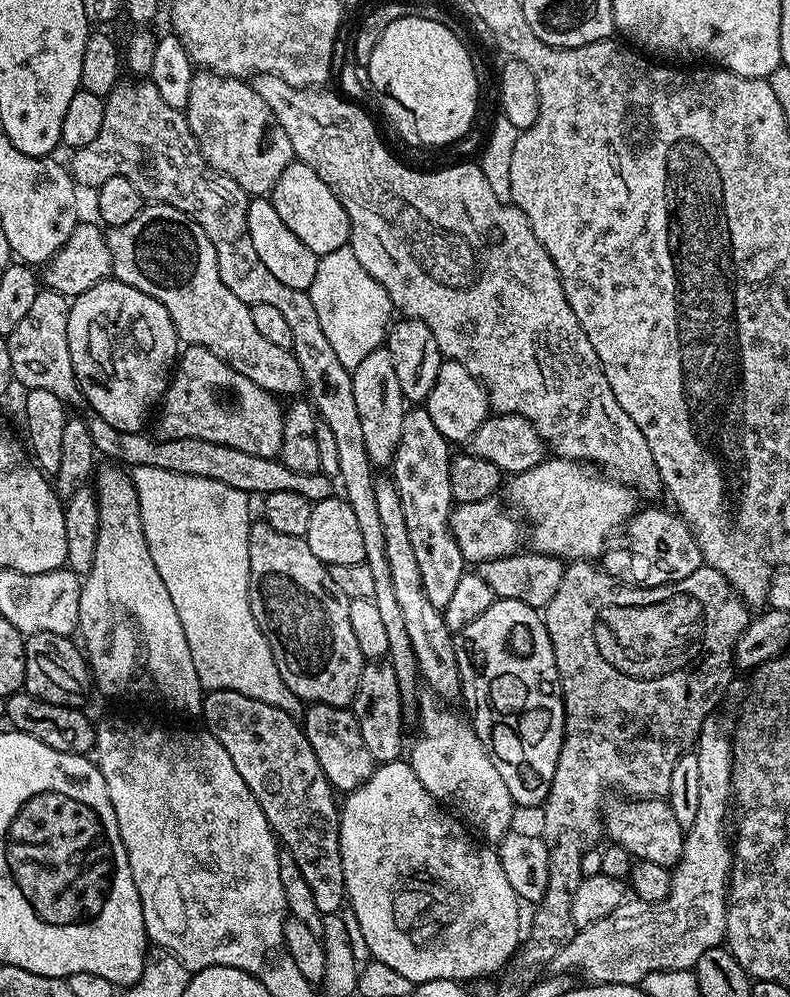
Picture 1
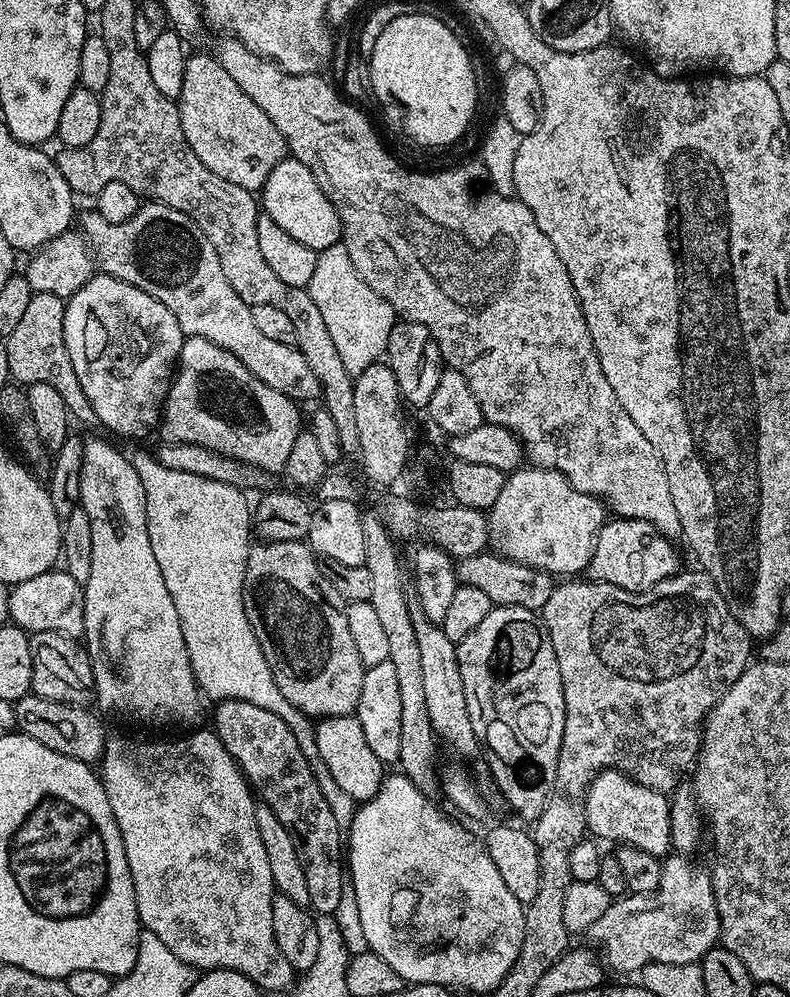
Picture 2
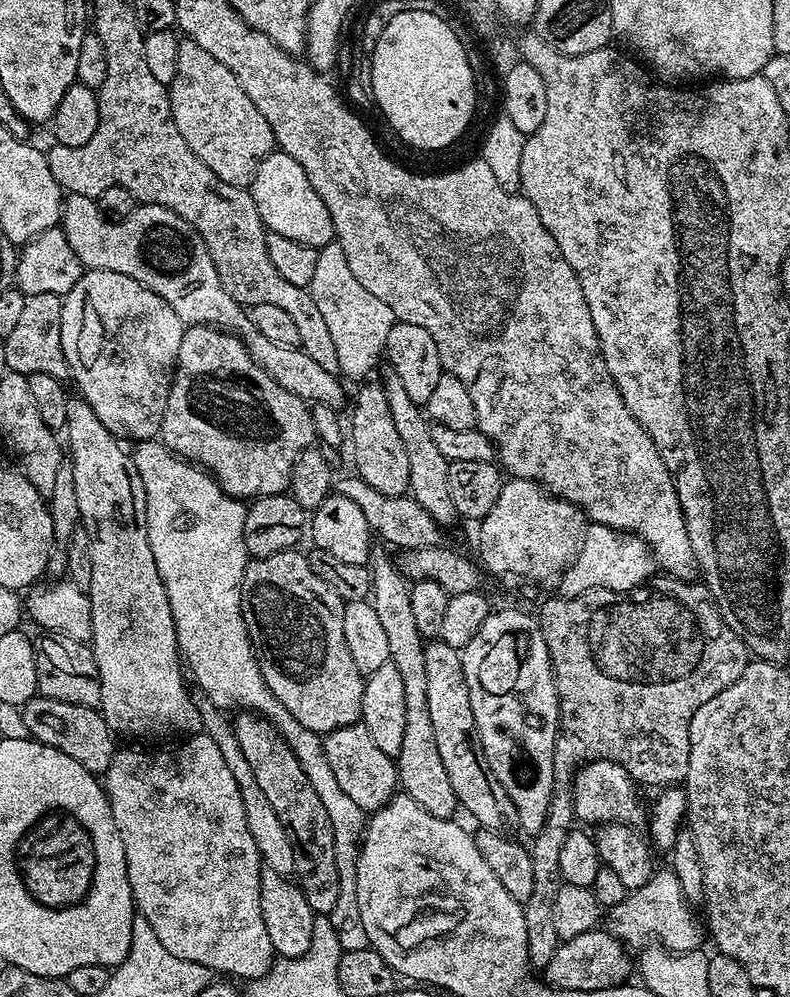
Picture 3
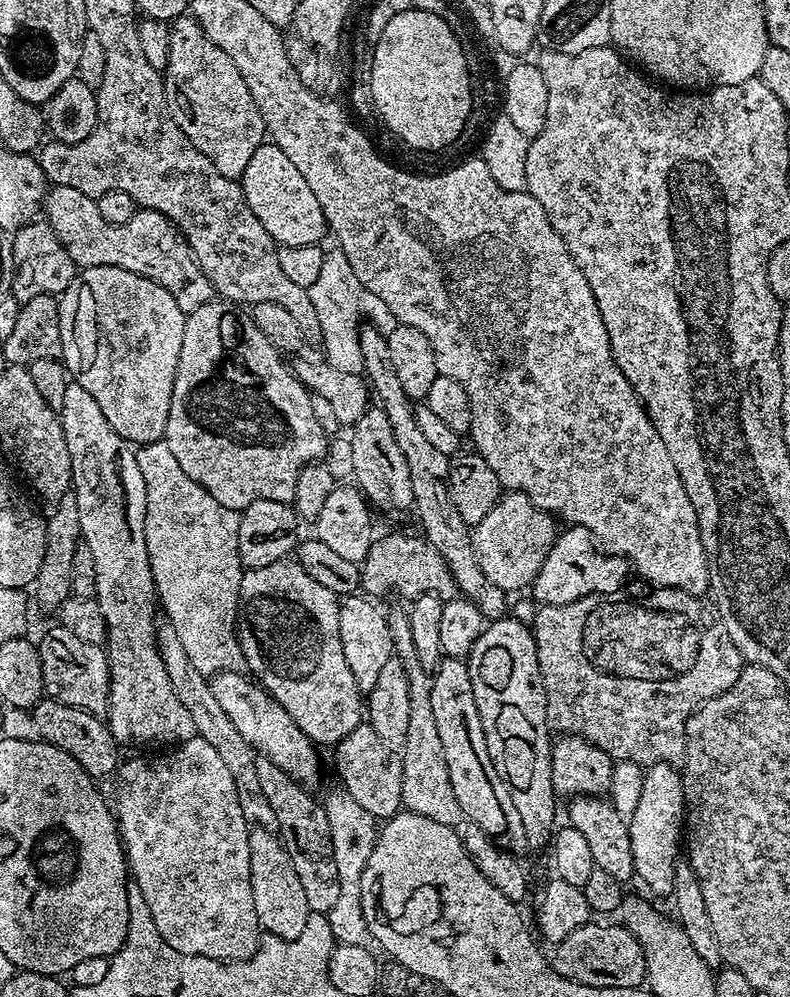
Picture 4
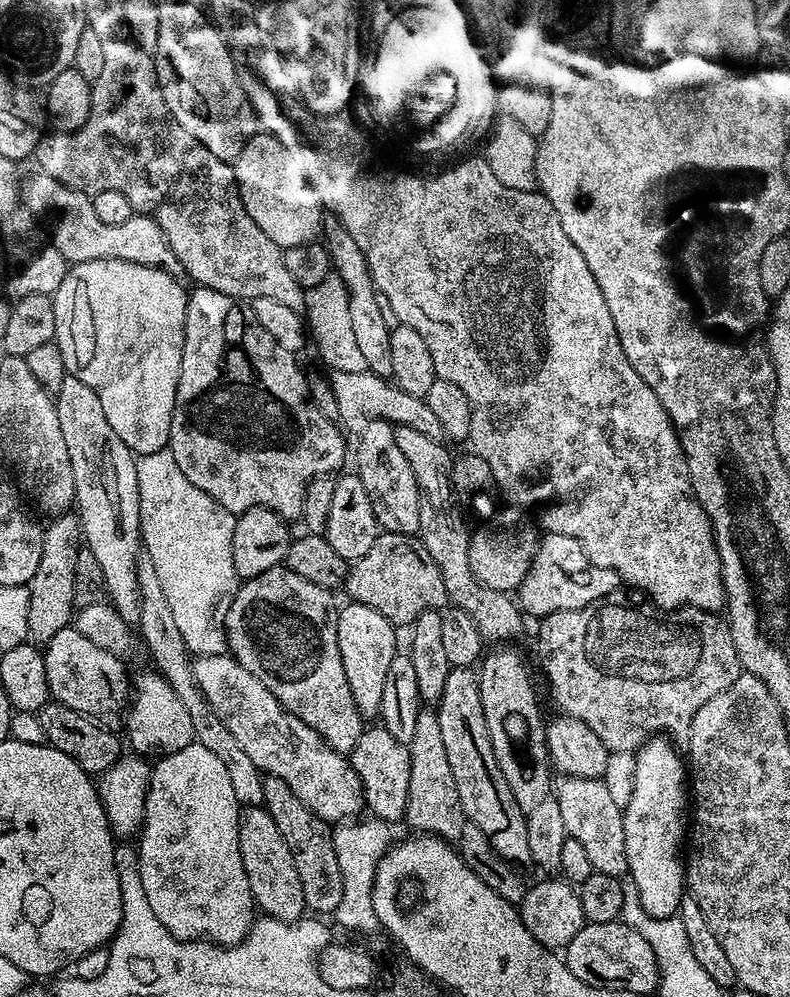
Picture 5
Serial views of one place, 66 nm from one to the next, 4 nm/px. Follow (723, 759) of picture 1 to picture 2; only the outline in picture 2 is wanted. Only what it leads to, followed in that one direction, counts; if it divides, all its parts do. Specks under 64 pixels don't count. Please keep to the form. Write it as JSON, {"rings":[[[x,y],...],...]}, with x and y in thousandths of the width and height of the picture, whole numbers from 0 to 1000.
{"rings":[[[863,857],[847,858],[837,866],[835,887],[829,893],[776,902],[767,917],[744,931],[743,942],[759,947],[758,958],[773,974],[810,977],[825,966],[880,967],[908,950],[911,926],[900,874],[890,875],[871,863]]]}

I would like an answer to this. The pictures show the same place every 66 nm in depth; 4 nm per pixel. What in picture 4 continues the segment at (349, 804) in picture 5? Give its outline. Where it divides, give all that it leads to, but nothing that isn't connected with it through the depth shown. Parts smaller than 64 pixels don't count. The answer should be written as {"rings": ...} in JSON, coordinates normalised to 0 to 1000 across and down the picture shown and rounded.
{"rings":[[[308,673],[275,674],[267,679],[266,685],[271,700],[276,700],[276,705],[296,724],[297,731],[333,761],[362,772],[362,776],[367,776],[367,780],[378,786],[396,788],[404,784],[405,758],[400,755],[404,754],[401,747],[387,736],[382,736],[367,716],[357,712],[354,705],[335,690],[330,690],[323,681],[315,680]]]}

